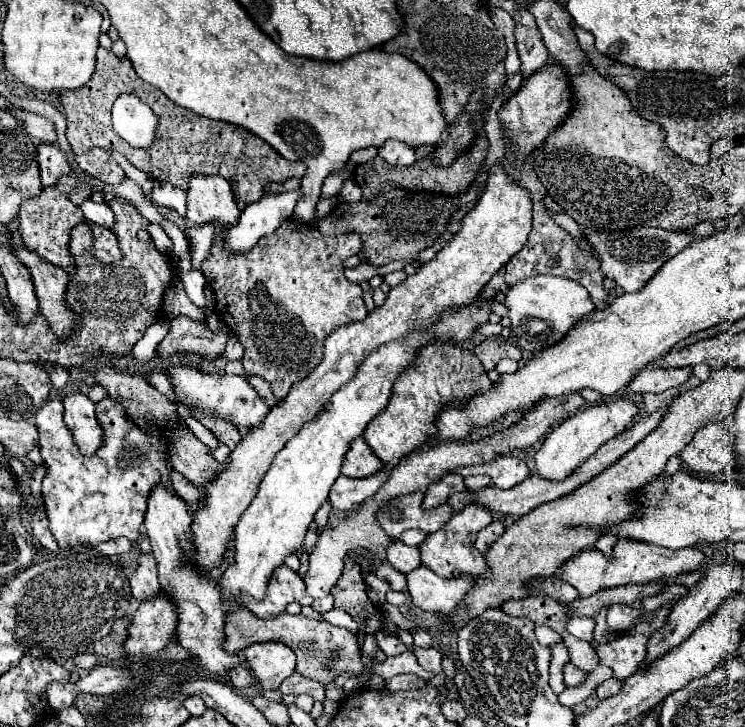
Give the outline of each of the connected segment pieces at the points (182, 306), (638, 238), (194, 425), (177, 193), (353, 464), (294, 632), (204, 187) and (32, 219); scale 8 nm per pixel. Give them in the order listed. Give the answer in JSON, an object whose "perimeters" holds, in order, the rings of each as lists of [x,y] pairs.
{"perimeters":[[[[175,274],[173,282],[171,282],[171,284],[168,285],[167,290],[165,290],[163,312],[165,312],[165,316],[167,316],[169,320],[173,320],[181,314],[189,316],[191,320],[195,320],[195,318],[197,318],[197,320],[205,320],[205,314],[203,314],[197,306],[193,308],[193,304],[189,302],[189,298],[187,298],[183,286],[181,286],[179,274]]],[[[701,222],[695,226],[693,234],[685,232],[669,232],[661,228],[641,228],[637,230],[621,230],[621,232],[591,232],[587,240],[601,260],[601,270],[607,278],[613,278],[625,292],[639,292],[649,278],[675,254],[679,254],[691,240],[701,238],[703,234],[713,234],[713,226],[709,222]]],[[[176,404],[178,415],[183,418],[186,425],[192,430],[194,435],[210,449],[217,448],[219,441],[214,434],[202,425],[190,414],[189,408],[183,404]]],[[[153,180],[155,188],[151,194],[151,202],[157,206],[167,206],[177,210],[179,216],[185,216],[185,192],[171,186],[169,182],[161,182],[161,180]]],[[[357,438],[351,444],[349,452],[345,454],[341,474],[349,476],[349,478],[367,478],[371,474],[377,474],[383,468],[385,468],[385,464],[373,454],[373,450],[369,450],[365,438]]],[[[245,608],[233,610],[233,614],[227,614],[225,642],[223,642],[225,652],[239,654],[241,650],[245,650],[251,644],[271,642],[271,640],[287,644],[297,656],[297,672],[301,676],[321,682],[323,686],[327,686],[331,682],[331,674],[333,674],[333,678],[339,676],[339,672],[353,672],[357,676],[365,668],[359,646],[357,646],[357,636],[353,636],[347,628],[337,628],[337,626],[331,626],[329,622],[317,622],[317,620],[305,618],[303,614],[291,616],[287,612],[281,612],[277,618],[267,618],[267,620],[257,618],[255,614],[251,614]]],[[[193,176],[187,190],[187,218],[197,226],[209,222],[223,222],[235,226],[239,218],[237,202],[231,194],[231,186],[221,176]]],[[[61,178],[59,186],[51,186],[51,188],[43,188],[43,192],[37,198],[29,198],[23,202],[21,212],[19,212],[19,234],[23,240],[23,246],[27,246],[27,250],[37,252],[43,260],[47,260],[49,264],[65,270],[67,274],[75,272],[75,261],[69,254],[69,240],[71,240],[71,228],[75,228],[77,224],[85,222],[85,216],[81,214],[81,208],[75,206],[69,198],[67,192],[71,192],[75,186],[75,178]]]]}

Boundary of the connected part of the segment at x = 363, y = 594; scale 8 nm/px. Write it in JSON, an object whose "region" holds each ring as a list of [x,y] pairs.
{"region":[[[353,560],[345,562],[343,574],[341,574],[339,582],[333,586],[331,594],[335,596],[335,600],[339,600],[341,610],[349,612],[359,622],[365,622],[365,628],[363,628],[365,634],[375,636],[375,632],[381,630],[381,626],[383,626],[381,610],[379,610],[379,620],[375,620],[377,606],[367,596],[367,586],[363,582],[361,566],[357,562],[353,562]]]}

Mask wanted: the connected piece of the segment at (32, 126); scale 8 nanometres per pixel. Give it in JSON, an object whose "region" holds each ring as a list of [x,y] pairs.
{"region":[[[15,108],[11,112],[13,116],[19,116],[25,122],[25,132],[31,134],[33,138],[45,142],[45,144],[57,144],[57,132],[55,132],[55,124],[43,116],[31,114],[27,110],[19,110]]]}

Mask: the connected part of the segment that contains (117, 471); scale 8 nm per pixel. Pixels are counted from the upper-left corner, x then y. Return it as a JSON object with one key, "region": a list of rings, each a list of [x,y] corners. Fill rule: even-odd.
{"region":[[[105,398],[95,404],[97,410],[97,422],[101,422],[101,428],[105,430],[105,442],[101,444],[101,450],[93,454],[95,458],[85,458],[79,448],[73,442],[73,436],[69,434],[69,428],[63,422],[63,402],[51,400],[37,412],[37,428],[39,428],[39,450],[43,464],[47,468],[47,474],[43,478],[43,502],[49,516],[49,528],[53,536],[57,538],[61,548],[71,548],[77,544],[97,544],[107,542],[115,538],[129,538],[131,542],[137,542],[141,536],[141,524],[147,512],[147,498],[153,488],[165,486],[169,492],[173,492],[171,484],[171,464],[169,464],[169,442],[163,434],[163,428],[157,424],[149,424],[145,430],[137,426],[133,420],[129,420],[129,414],[117,400]]]}

